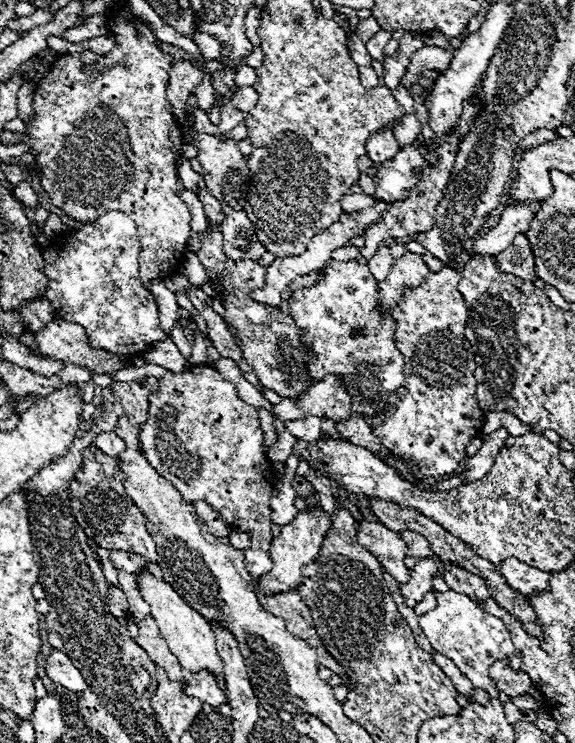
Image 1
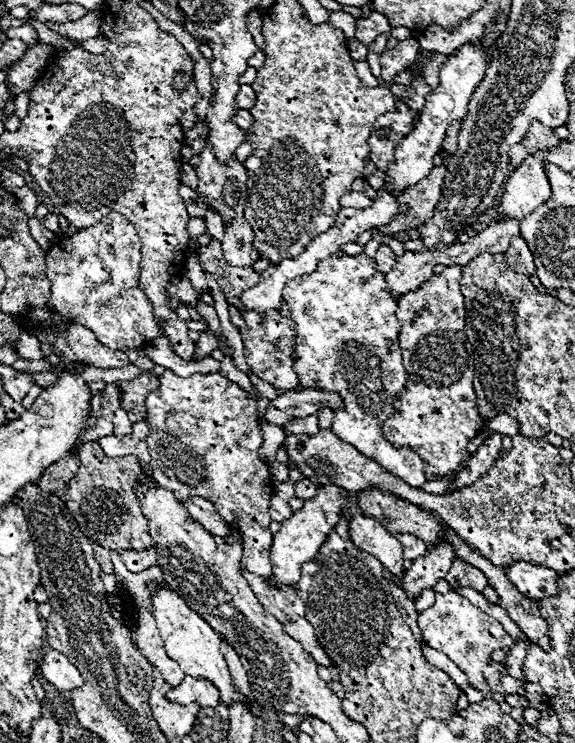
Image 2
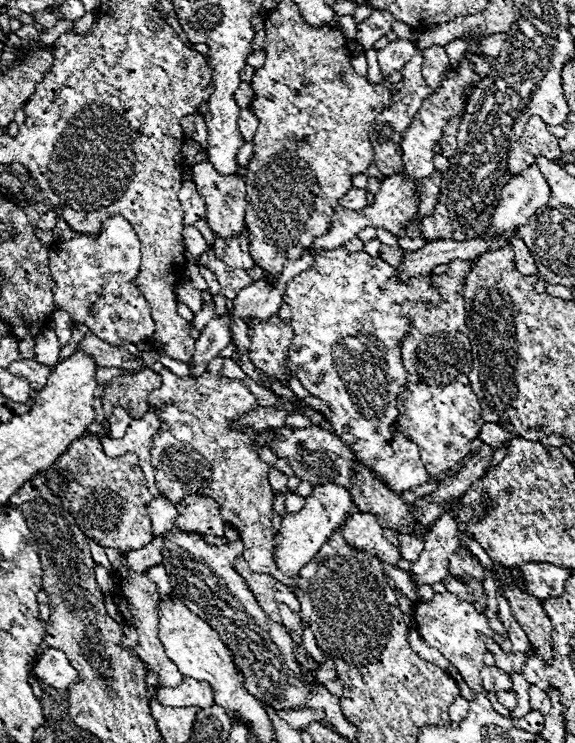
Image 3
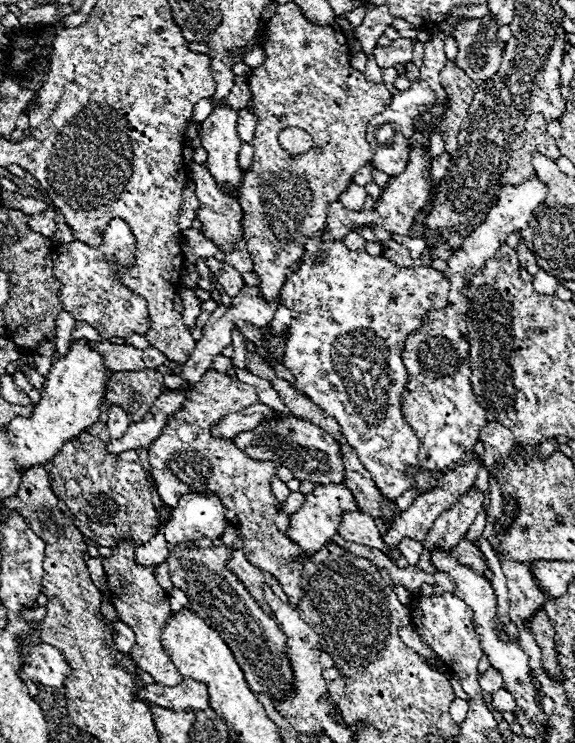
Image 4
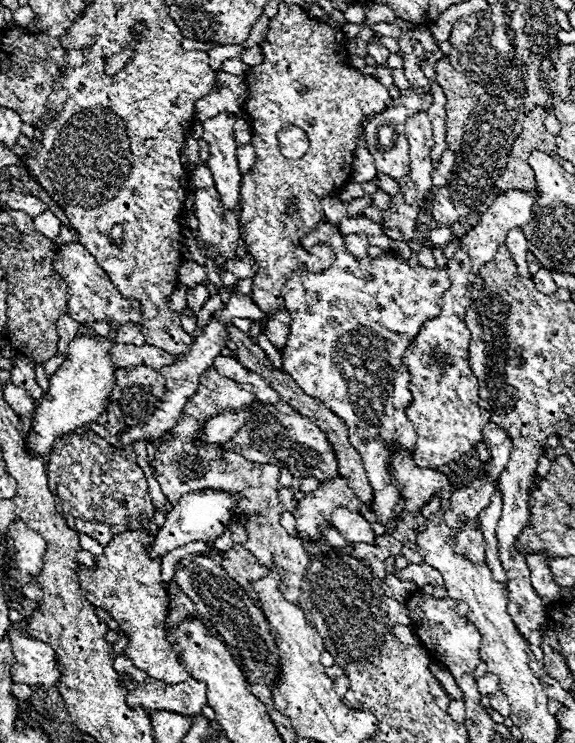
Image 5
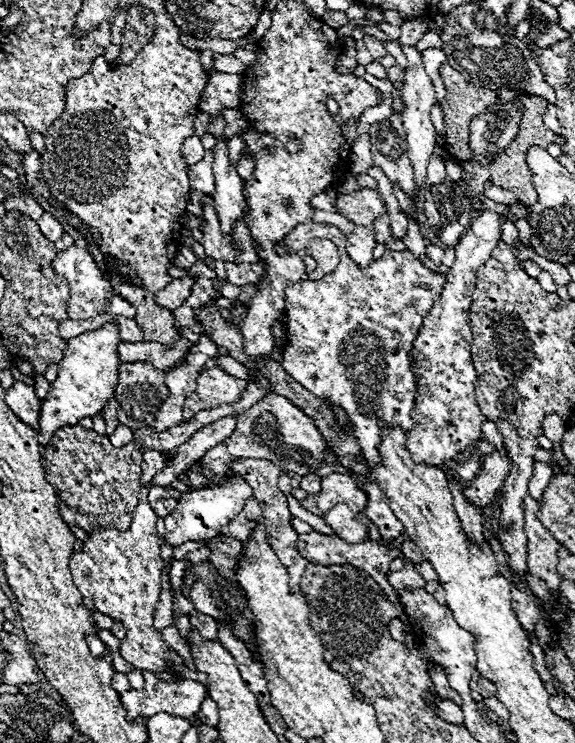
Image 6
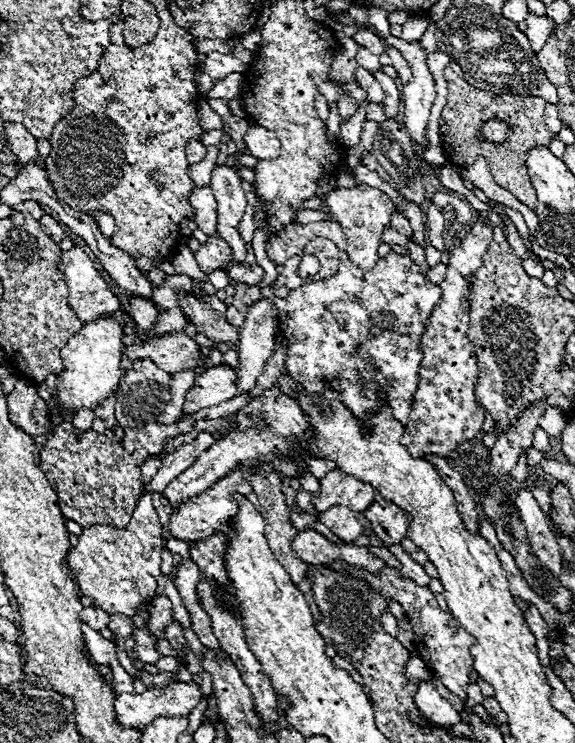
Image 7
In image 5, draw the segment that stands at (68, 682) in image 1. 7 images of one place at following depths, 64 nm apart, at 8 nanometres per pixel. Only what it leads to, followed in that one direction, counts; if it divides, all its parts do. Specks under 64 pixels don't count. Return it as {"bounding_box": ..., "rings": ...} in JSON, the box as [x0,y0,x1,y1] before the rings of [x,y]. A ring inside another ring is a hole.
{"bounding_box":[8,630,62,686],"rings":[[[8,630],[8,638],[12,642],[12,652],[16,656],[16,664],[10,670],[12,680],[16,684],[44,684],[54,686],[62,676],[56,662],[56,652],[38,640],[24,638],[14,630]]]}

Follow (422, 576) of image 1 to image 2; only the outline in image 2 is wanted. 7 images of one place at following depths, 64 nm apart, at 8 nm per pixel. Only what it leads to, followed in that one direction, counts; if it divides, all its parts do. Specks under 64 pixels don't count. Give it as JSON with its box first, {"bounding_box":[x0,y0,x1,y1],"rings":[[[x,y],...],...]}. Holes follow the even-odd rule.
{"bounding_box":[402,544,454,600],"rings":[[[438,544],[428,548],[426,556],[414,560],[412,568],[406,570],[402,580],[402,590],[410,600],[416,600],[424,588],[432,588],[440,578],[446,576],[454,560],[454,550],[450,544]]]}

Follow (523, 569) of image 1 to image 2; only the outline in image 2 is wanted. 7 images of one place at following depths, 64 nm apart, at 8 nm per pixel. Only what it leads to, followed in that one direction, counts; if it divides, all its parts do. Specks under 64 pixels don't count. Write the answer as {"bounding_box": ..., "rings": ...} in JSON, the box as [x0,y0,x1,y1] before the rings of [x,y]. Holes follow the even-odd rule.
{"bounding_box":[506,562,558,600],"rings":[[[512,562],[506,568],[506,576],[510,578],[510,582],[528,598],[536,600],[536,598],[550,598],[550,594],[556,594],[556,578],[558,572],[544,568],[544,566],[536,566],[530,562]]]}

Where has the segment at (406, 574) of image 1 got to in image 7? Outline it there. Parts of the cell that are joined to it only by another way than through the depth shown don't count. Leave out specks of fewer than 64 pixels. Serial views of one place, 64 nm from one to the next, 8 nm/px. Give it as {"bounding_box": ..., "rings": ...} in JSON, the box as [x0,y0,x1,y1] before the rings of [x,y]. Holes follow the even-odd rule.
{"bounding_box":[318,506,362,542],"rings":[[[330,506],[330,510],[324,510],[318,514],[318,520],[328,526],[338,538],[344,542],[354,542],[362,534],[362,524],[356,520],[354,512],[346,506]]]}

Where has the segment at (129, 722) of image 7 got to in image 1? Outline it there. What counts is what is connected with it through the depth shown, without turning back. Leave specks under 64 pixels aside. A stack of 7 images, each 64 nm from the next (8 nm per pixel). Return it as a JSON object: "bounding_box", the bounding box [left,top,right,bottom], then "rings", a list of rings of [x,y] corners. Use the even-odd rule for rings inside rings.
{"bounding_box":[186,670,228,708],"rings":[[[200,670],[198,674],[188,674],[186,694],[194,696],[194,698],[198,698],[202,702],[208,702],[214,708],[222,706],[222,704],[228,704],[224,688],[218,684],[216,676],[210,674],[208,670]]]}

